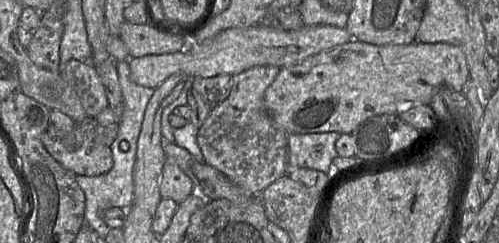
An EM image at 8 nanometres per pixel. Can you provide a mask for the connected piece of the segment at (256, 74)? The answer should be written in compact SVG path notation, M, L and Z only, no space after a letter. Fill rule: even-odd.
M256 66L232 77L229 96L211 109L198 130L197 143L204 162L224 173L245 193L262 194L275 180L286 174L288 134L272 121L265 105L265 92L280 68Z

